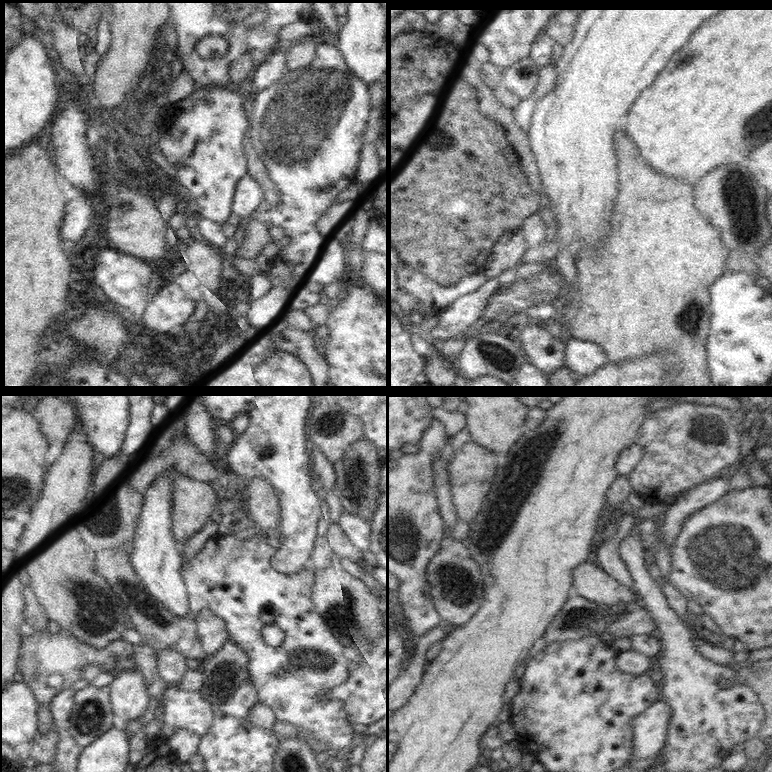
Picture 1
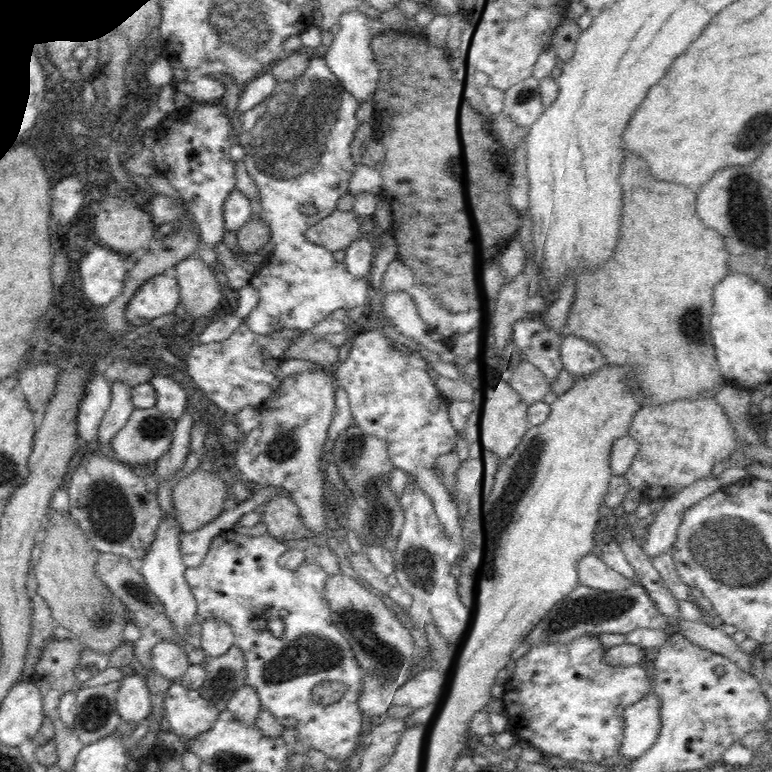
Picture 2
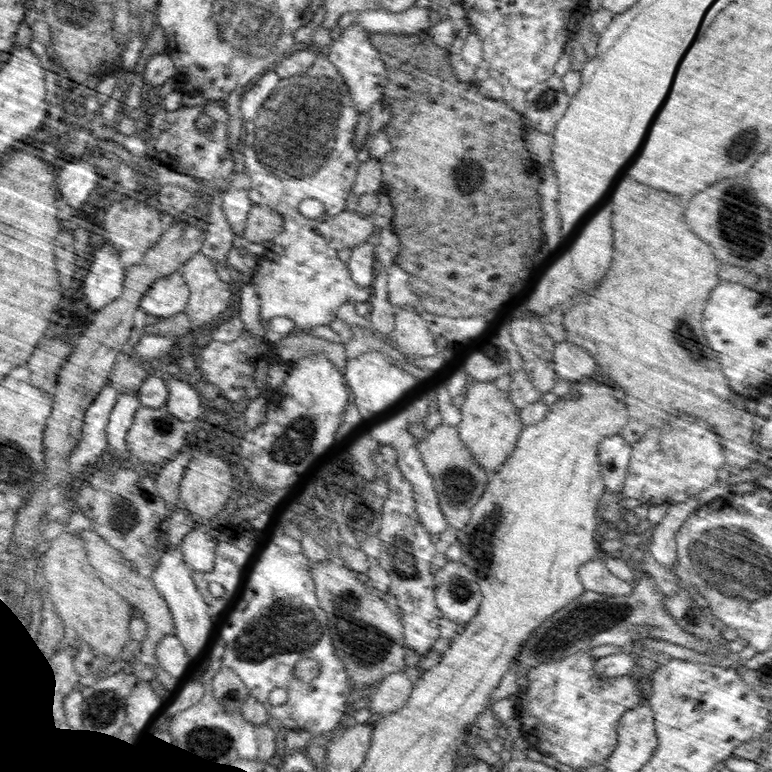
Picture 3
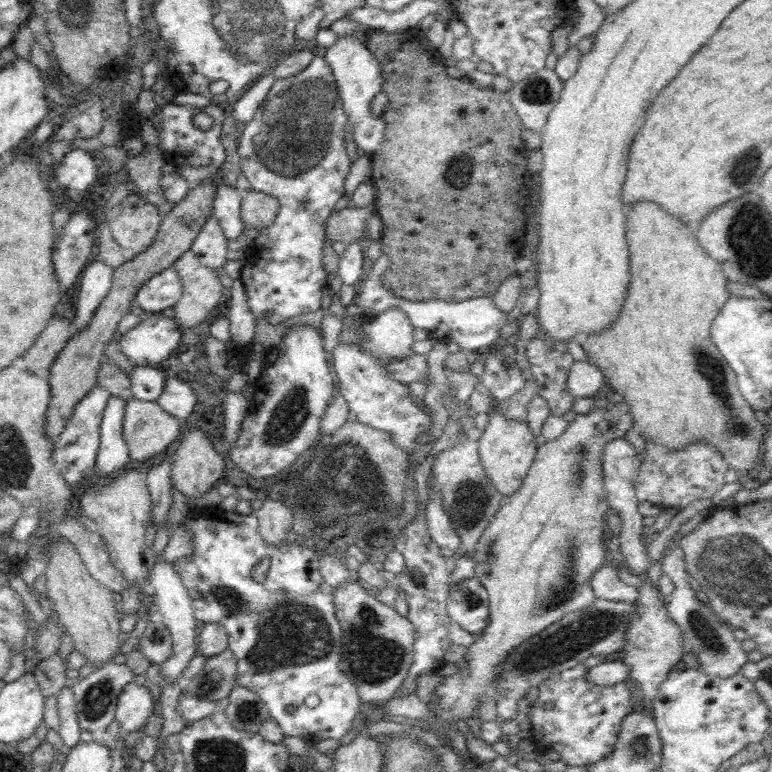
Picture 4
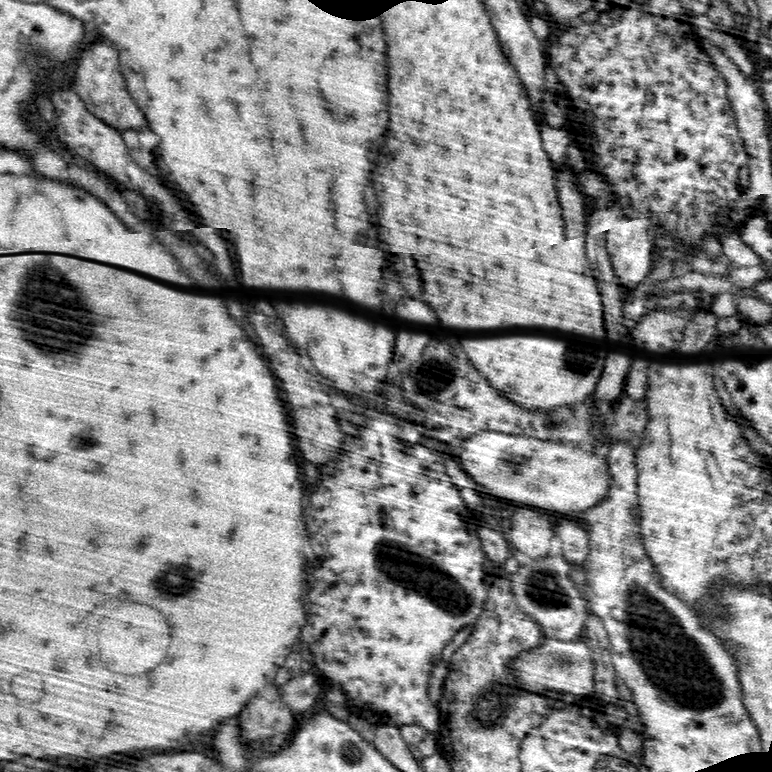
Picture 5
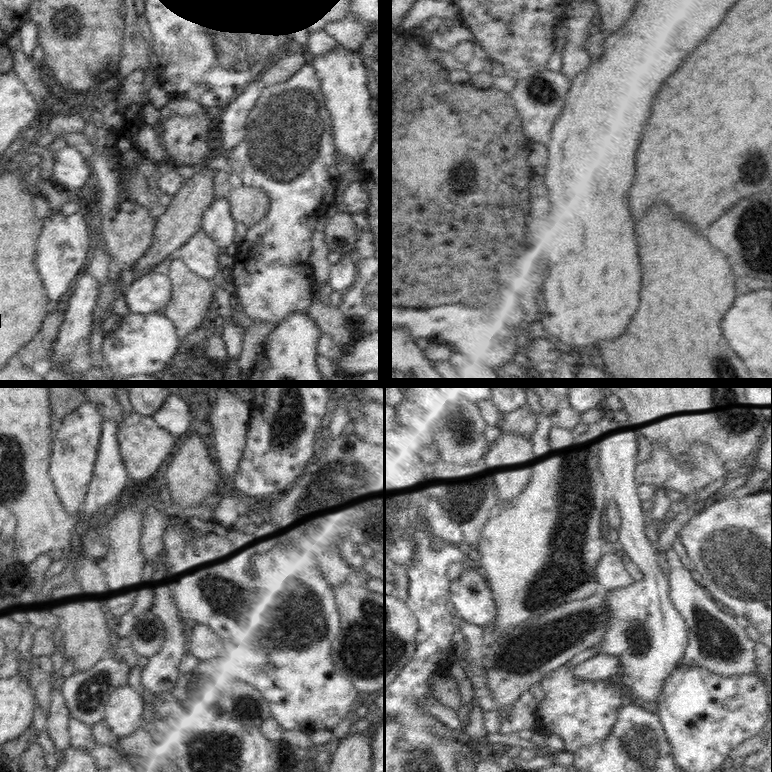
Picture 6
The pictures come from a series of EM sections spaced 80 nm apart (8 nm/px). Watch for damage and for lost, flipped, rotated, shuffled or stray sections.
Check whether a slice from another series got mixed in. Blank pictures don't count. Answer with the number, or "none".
5

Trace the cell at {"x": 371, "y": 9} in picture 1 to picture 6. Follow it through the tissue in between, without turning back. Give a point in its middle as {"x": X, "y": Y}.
{"x": 342, "y": 76}

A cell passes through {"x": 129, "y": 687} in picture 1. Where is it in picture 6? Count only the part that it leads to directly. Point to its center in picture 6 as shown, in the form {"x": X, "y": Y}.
{"x": 124, "y": 709}

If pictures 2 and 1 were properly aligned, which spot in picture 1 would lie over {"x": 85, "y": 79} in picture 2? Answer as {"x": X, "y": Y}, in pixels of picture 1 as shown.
{"x": 90, "y": 66}

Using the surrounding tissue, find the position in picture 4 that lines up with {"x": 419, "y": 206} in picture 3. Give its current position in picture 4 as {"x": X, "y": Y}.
{"x": 408, "y": 197}

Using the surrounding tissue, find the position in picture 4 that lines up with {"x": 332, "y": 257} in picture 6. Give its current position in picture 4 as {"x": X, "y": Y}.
{"x": 342, "y": 253}

